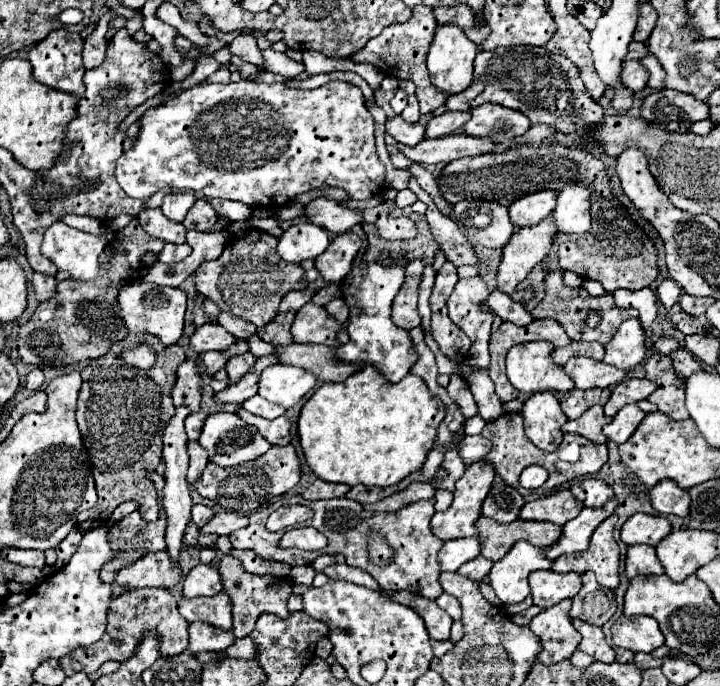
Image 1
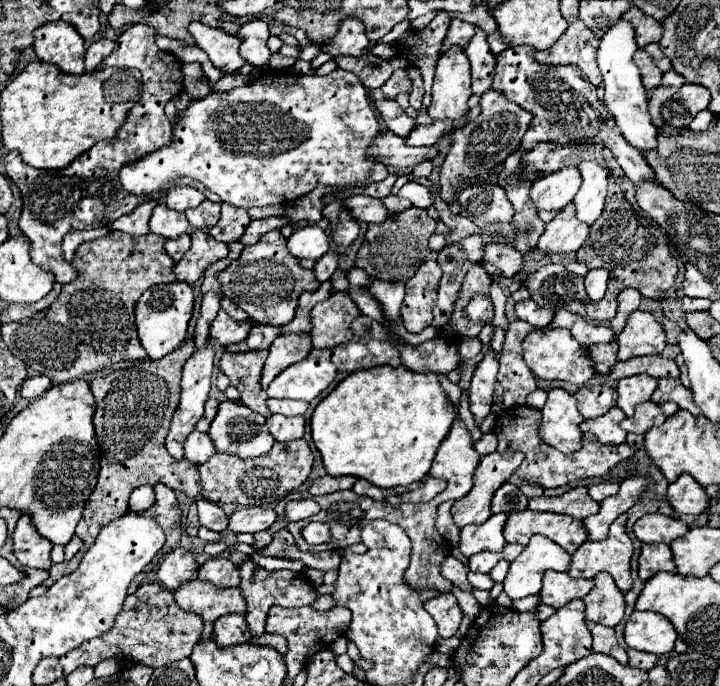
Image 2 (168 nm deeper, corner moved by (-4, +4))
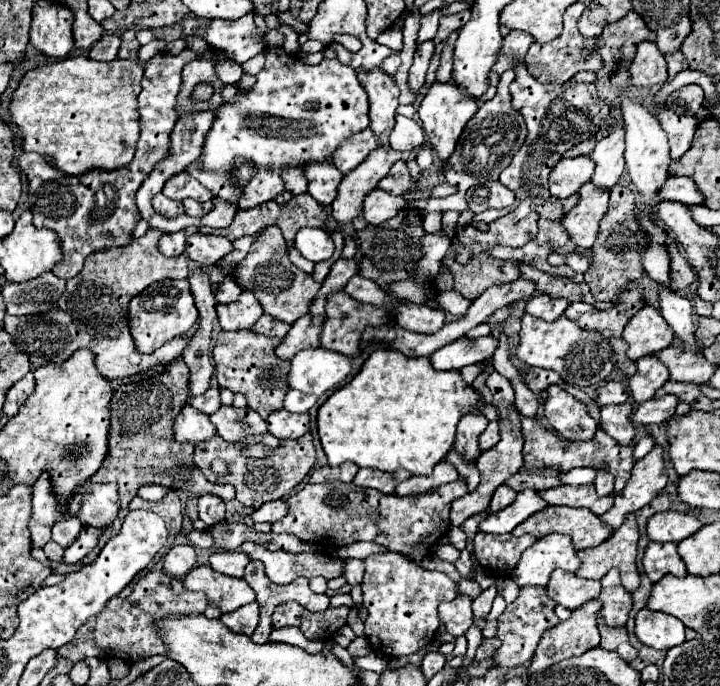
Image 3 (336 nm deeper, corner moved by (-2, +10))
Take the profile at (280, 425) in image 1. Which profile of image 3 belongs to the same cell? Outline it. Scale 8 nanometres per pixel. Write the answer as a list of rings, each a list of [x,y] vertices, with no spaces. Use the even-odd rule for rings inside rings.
[[[276,410],[266,418],[268,432],[282,440],[298,440],[310,430],[310,416],[308,414],[294,414],[288,410]]]

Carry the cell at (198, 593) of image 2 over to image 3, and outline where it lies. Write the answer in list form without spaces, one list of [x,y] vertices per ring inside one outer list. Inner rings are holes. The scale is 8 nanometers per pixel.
[[[200,564],[184,578],[184,586],[188,590],[202,590],[208,596],[210,604],[220,606],[222,612],[234,612],[244,604],[254,602],[254,590],[242,578],[222,576],[212,570],[210,564]]]

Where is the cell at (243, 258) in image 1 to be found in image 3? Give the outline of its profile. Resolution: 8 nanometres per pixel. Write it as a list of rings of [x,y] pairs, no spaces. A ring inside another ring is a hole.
[[[276,226],[266,228],[252,244],[248,256],[238,264],[238,274],[236,280],[240,284],[240,288],[250,290],[258,302],[262,304],[264,312],[270,314],[272,318],[284,320],[288,324],[294,324],[298,318],[302,318],[314,296],[320,290],[320,284],[314,282],[314,278],[302,270],[298,270],[290,260],[288,260],[288,246],[284,244],[282,232]],[[286,260],[286,266],[284,266]]]

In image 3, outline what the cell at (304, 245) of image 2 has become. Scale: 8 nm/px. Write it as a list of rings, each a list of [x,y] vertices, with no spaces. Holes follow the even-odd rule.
[[[302,228],[296,234],[296,250],[312,262],[324,262],[334,254],[334,242],[324,228]]]

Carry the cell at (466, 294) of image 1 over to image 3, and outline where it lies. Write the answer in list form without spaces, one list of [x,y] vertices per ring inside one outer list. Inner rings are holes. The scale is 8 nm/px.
[[[478,412],[466,414],[466,418],[462,418],[458,424],[454,450],[470,464],[476,464],[478,456],[482,454],[478,446],[478,436],[482,434],[482,430],[486,430],[486,426],[488,426],[488,420]]]

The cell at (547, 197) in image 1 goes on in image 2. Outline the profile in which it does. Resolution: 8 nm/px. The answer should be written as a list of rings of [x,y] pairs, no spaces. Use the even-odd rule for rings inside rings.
[[[574,166],[538,178],[530,188],[530,198],[538,210],[562,210],[580,188],[580,172]]]

